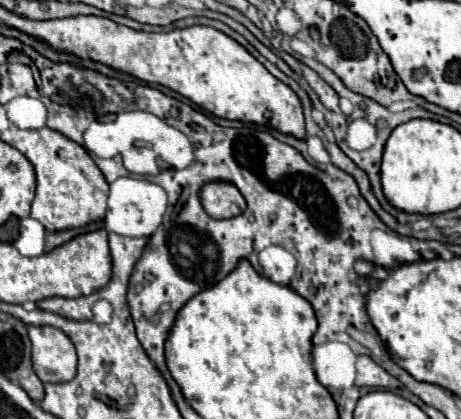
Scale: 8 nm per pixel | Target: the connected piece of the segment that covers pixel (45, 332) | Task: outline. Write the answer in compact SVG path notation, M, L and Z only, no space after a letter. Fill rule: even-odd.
M28 327L32 363L42 383L62 383L76 375L74 343L56 327Z

